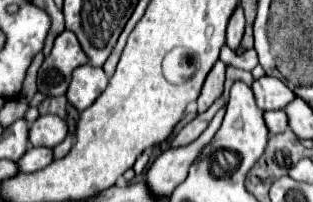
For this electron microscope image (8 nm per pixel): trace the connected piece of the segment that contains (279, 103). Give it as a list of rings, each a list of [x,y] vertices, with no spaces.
[[[271,76],[255,80],[251,88],[261,110],[281,110],[295,98],[295,94],[281,80]]]

